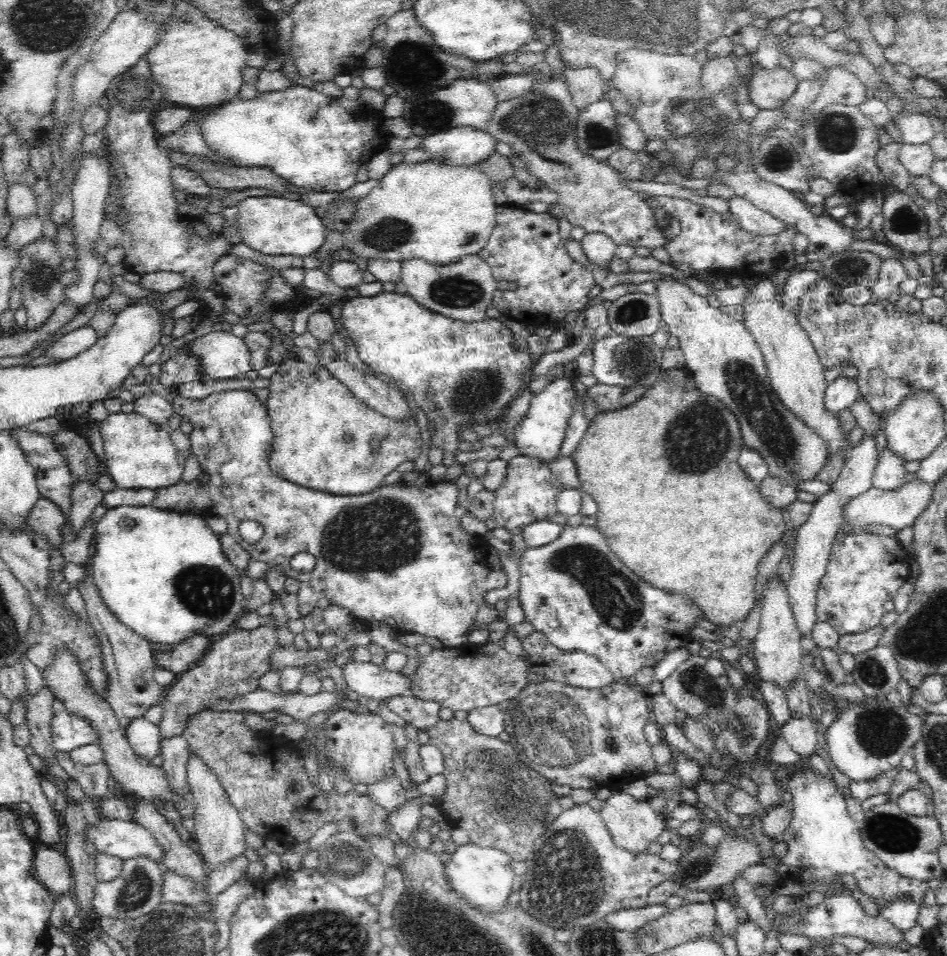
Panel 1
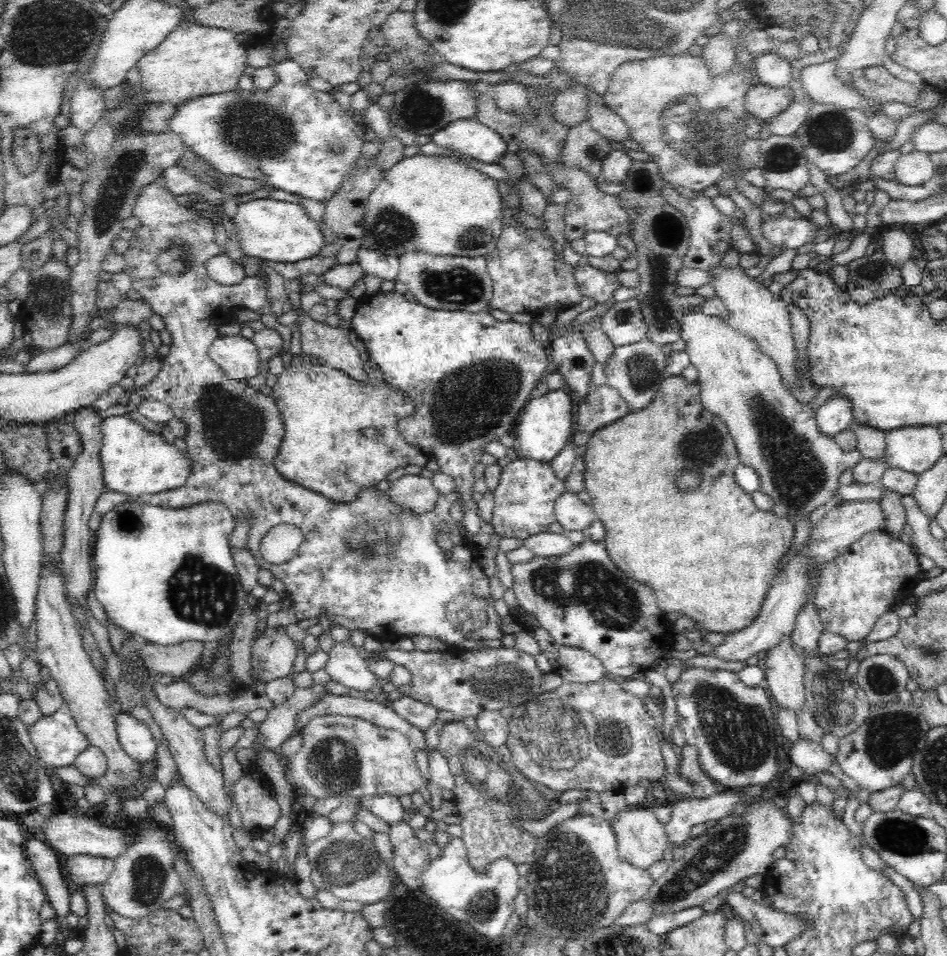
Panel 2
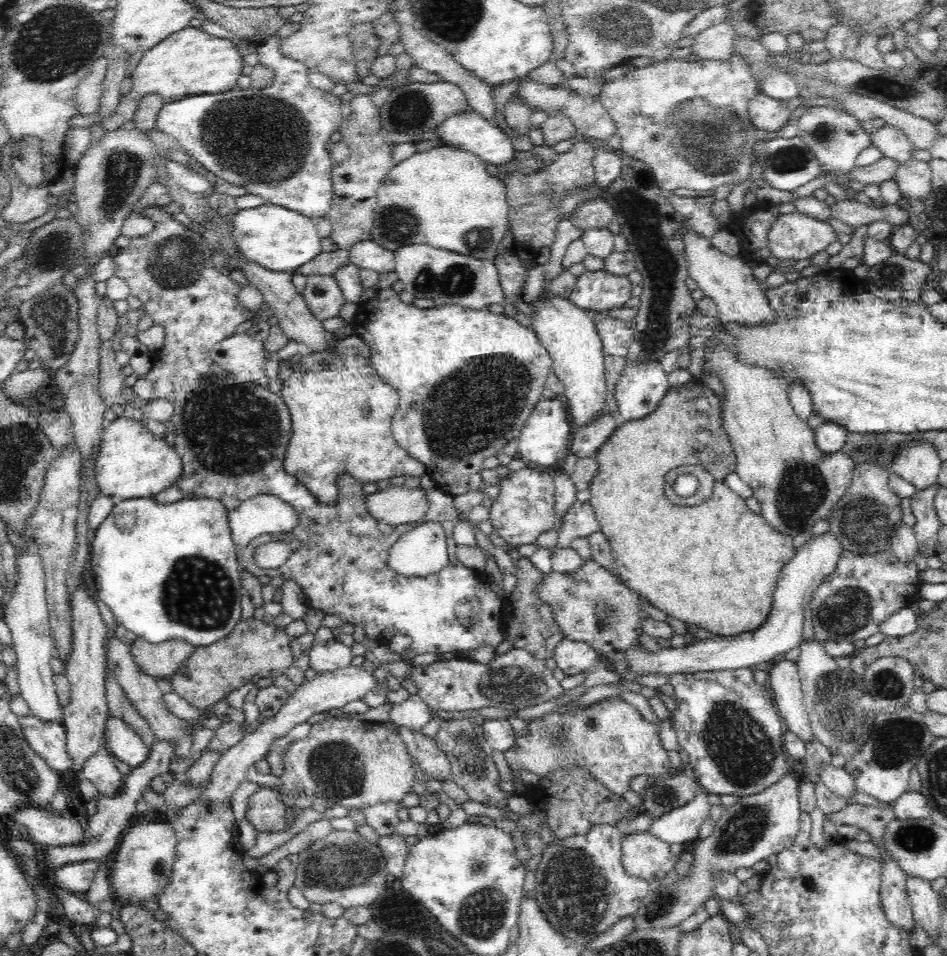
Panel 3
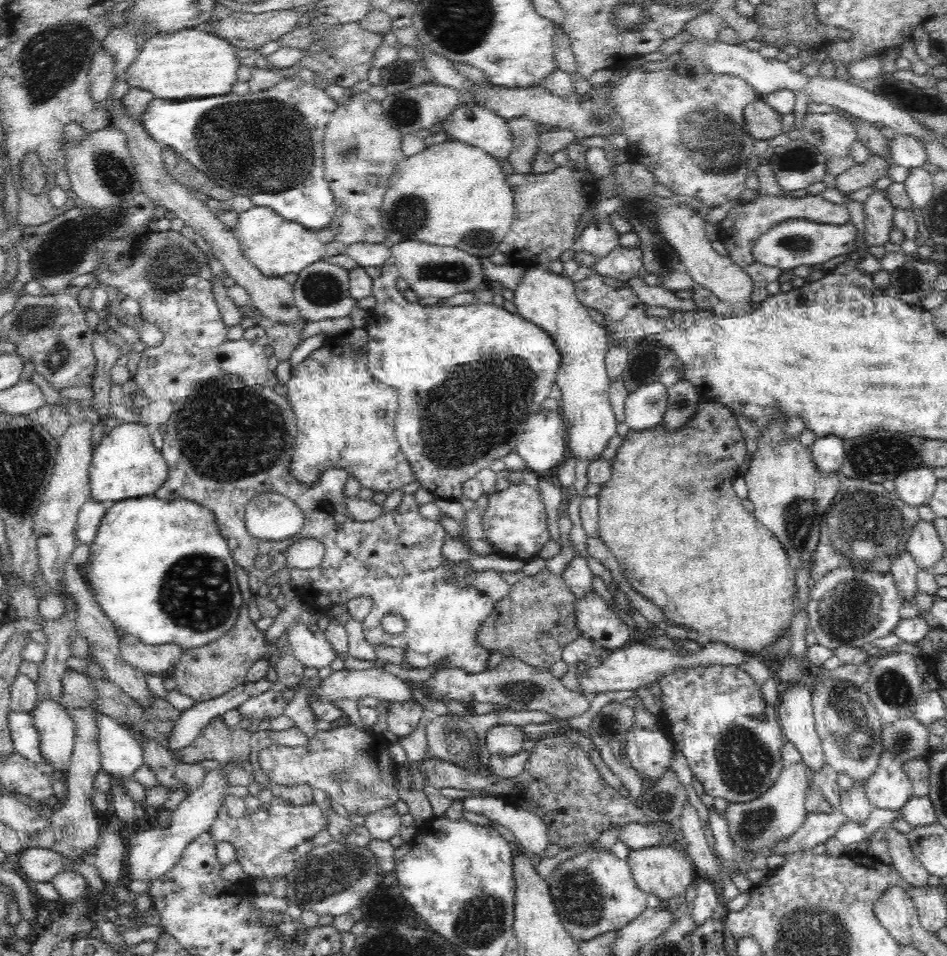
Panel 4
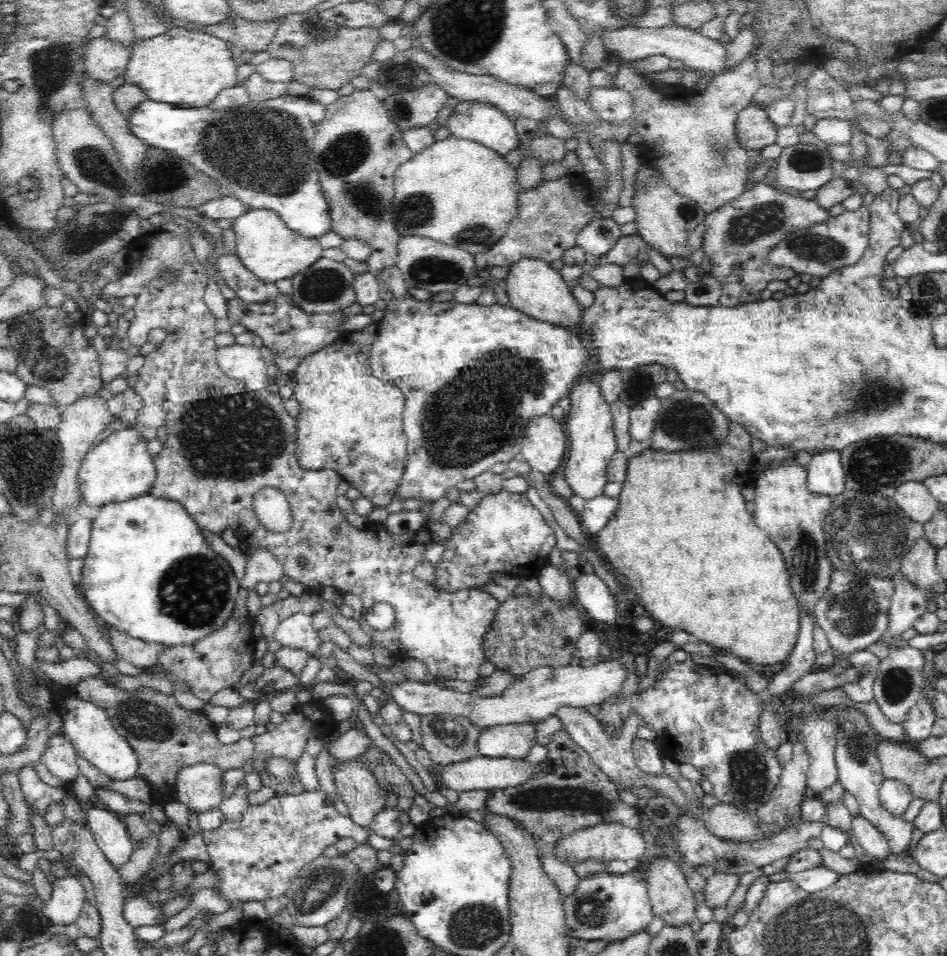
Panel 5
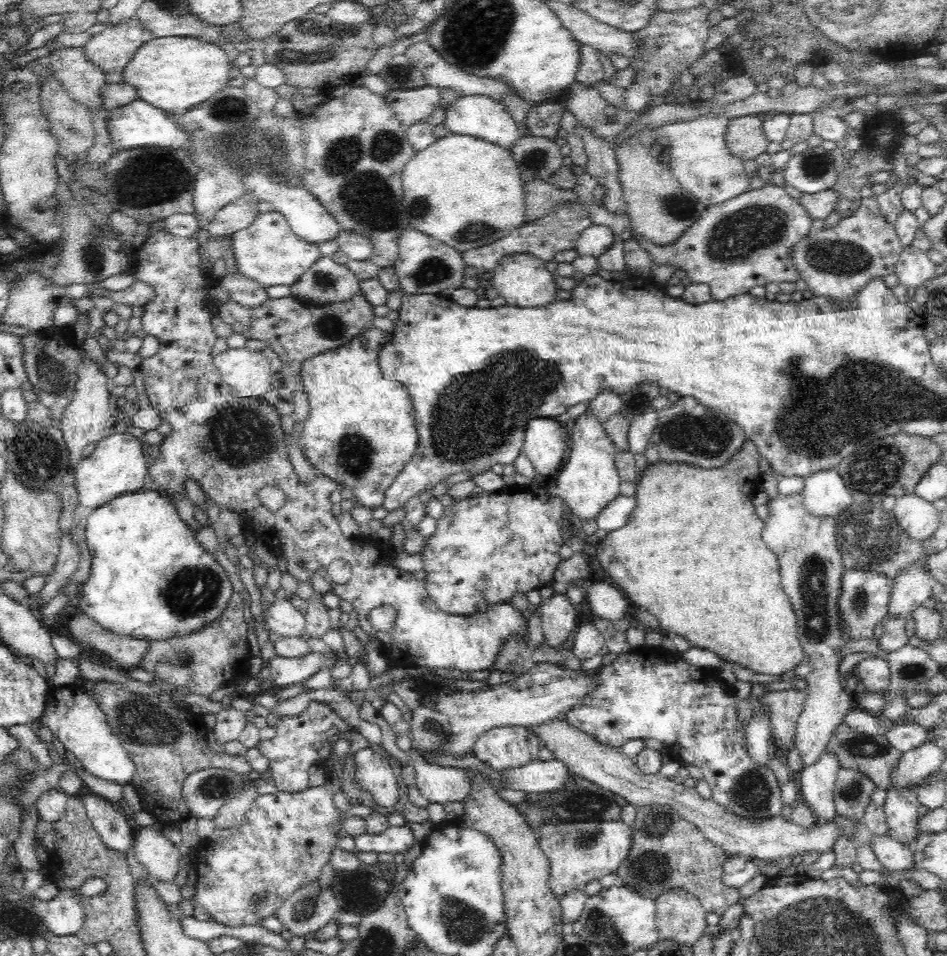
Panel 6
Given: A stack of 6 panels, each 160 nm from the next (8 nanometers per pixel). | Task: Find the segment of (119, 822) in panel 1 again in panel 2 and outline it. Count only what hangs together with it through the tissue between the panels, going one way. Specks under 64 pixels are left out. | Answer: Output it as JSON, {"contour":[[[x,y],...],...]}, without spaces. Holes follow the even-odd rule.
{"contour":[[[57,811],[56,814],[45,819],[45,823],[41,827],[46,835],[46,844],[68,856],[87,854],[115,860],[128,848],[128,845],[125,843],[124,832],[126,830],[97,821],[94,813],[81,813],[80,815],[70,816]]]}

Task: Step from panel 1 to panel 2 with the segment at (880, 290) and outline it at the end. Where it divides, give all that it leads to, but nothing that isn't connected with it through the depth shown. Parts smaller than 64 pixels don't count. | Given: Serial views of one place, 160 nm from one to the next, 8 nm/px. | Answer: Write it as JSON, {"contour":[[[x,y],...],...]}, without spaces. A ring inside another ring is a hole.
{"contour":[[[910,228],[888,230],[882,236],[882,252],[887,261],[898,268],[902,268],[904,262],[911,258],[916,244],[916,231]]]}

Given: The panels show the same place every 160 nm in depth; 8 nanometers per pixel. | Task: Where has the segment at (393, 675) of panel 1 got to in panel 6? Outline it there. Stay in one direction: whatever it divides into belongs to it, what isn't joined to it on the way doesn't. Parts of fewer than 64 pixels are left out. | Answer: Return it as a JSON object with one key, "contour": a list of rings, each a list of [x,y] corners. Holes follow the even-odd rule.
{"contour":[[[277,600],[270,606],[266,606],[267,610],[262,612],[266,615],[265,626],[268,630],[272,630],[274,634],[278,634],[279,638],[301,638],[305,634],[306,620],[303,612],[298,611],[292,606],[290,600]]]}

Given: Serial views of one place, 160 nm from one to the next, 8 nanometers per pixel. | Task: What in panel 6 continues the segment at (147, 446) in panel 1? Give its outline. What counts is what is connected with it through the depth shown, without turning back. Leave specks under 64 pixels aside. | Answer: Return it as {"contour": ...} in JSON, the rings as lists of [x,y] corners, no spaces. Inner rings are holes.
{"contour":[[[128,431],[114,433],[98,441],[93,452],[78,462],[75,470],[75,487],[79,504],[100,508],[117,496],[144,489],[144,480],[149,474],[148,462],[142,451],[143,439],[138,439]]]}

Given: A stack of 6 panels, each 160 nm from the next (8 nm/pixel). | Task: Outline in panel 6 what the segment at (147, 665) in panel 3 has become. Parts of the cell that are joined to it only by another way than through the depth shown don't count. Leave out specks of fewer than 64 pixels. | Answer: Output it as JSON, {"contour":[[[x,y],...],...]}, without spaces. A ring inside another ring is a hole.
{"contour":[[[82,612],[77,613],[66,624],[66,628],[72,634],[74,642],[80,646],[90,646],[98,652],[104,652],[110,658],[116,659],[116,662],[125,669],[136,668],[149,648],[148,640],[119,636],[114,632],[106,631]]]}

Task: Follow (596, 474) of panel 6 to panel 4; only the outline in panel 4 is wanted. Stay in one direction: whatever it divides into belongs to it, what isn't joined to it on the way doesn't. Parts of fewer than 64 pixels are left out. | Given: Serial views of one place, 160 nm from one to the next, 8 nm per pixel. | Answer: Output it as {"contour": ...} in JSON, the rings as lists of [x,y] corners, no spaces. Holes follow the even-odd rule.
{"contour":[[[534,265],[534,270],[528,270],[516,288],[514,302],[517,313],[550,333],[562,353],[563,362],[555,378],[562,392],[560,409],[562,416],[572,424],[567,428],[572,454],[578,456],[578,460],[584,460],[598,456],[604,450],[608,444],[606,440],[616,434],[619,422],[609,401],[610,379],[605,366],[608,337],[604,326],[592,320],[588,307],[576,299],[574,283],[569,278],[562,278],[562,274],[546,272]]]}

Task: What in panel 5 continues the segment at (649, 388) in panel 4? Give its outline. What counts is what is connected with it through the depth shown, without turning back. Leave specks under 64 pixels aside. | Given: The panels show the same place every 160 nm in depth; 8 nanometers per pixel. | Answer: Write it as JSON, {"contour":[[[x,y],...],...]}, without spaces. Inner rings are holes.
{"contour":[[[656,395],[631,408],[629,412],[629,434],[632,439],[638,442],[650,440],[653,429],[656,428],[660,409],[661,400]]]}

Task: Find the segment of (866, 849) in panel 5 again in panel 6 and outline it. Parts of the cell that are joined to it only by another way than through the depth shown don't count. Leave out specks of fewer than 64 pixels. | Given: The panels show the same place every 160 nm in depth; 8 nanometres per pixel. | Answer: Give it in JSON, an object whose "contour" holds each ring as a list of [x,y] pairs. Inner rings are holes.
{"contour":[[[888,835],[875,836],[874,854],[888,870],[912,870],[915,865],[912,847],[894,843]]]}

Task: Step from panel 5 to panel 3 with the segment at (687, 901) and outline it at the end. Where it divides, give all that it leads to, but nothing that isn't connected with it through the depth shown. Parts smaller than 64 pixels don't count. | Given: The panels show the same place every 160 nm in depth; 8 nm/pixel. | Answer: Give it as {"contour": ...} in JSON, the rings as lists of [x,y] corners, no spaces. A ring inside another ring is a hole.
{"contour":[[[644,831],[623,838],[621,851],[626,872],[649,883],[664,878],[678,860],[670,853],[670,845]]]}

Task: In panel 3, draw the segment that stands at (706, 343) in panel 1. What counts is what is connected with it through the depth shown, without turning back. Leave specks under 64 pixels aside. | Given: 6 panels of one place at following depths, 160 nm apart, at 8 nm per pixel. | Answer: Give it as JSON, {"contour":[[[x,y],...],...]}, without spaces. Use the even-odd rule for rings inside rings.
{"contour":[[[723,346],[710,350],[706,356],[709,360],[708,369],[720,377],[724,388],[724,396],[719,399],[719,404],[722,404],[724,427],[737,458],[734,471],[752,487],[753,497],[761,504],[761,515],[765,522],[780,534],[794,538],[800,532],[812,528],[817,520],[825,518],[834,505],[840,502],[852,482],[856,464],[841,450],[834,455],[820,452],[816,446],[815,430],[796,415],[788,399],[788,389],[780,384],[780,379],[772,371],[750,369],[736,363],[731,352],[723,350]]]}

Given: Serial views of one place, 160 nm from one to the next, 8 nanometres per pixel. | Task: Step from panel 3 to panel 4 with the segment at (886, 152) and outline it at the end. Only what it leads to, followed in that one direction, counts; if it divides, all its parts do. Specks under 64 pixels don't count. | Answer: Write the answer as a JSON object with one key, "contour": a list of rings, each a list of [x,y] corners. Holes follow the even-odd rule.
{"contour":[[[895,134],[896,138],[890,142],[890,160],[892,164],[903,166],[904,168],[922,168],[928,163],[926,149],[921,142],[912,136]]]}

